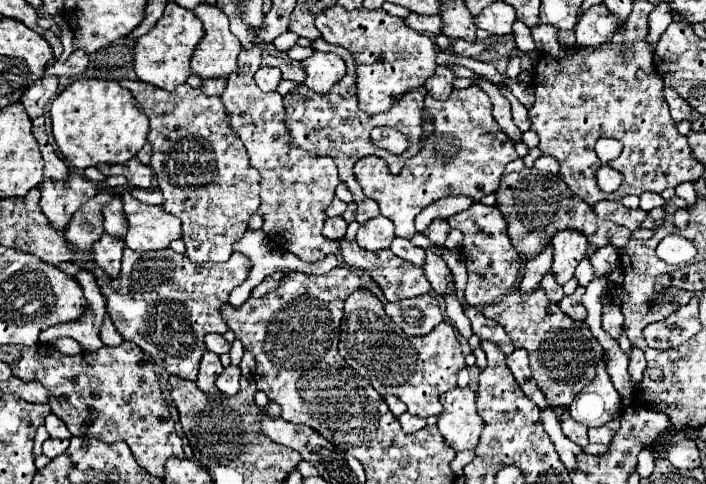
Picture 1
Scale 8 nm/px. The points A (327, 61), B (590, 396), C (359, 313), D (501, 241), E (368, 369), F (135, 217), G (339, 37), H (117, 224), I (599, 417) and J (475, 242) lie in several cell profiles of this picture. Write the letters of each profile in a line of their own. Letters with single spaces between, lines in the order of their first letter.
A
B I
C E
D J
F
G
H

